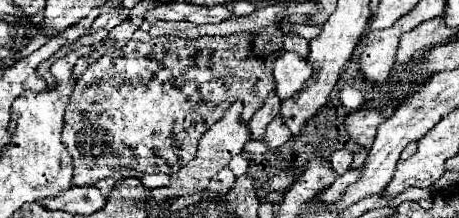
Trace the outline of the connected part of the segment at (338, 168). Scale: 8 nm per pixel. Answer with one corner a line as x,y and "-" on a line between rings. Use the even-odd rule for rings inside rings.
337,150
337,152
333,152
331,154
331,158
329,158
329,164
331,164
331,168
335,170
335,174
337,176
341,176
343,172
347,172
349,170
349,164
351,164
351,160
353,160
353,154
349,152
349,150

